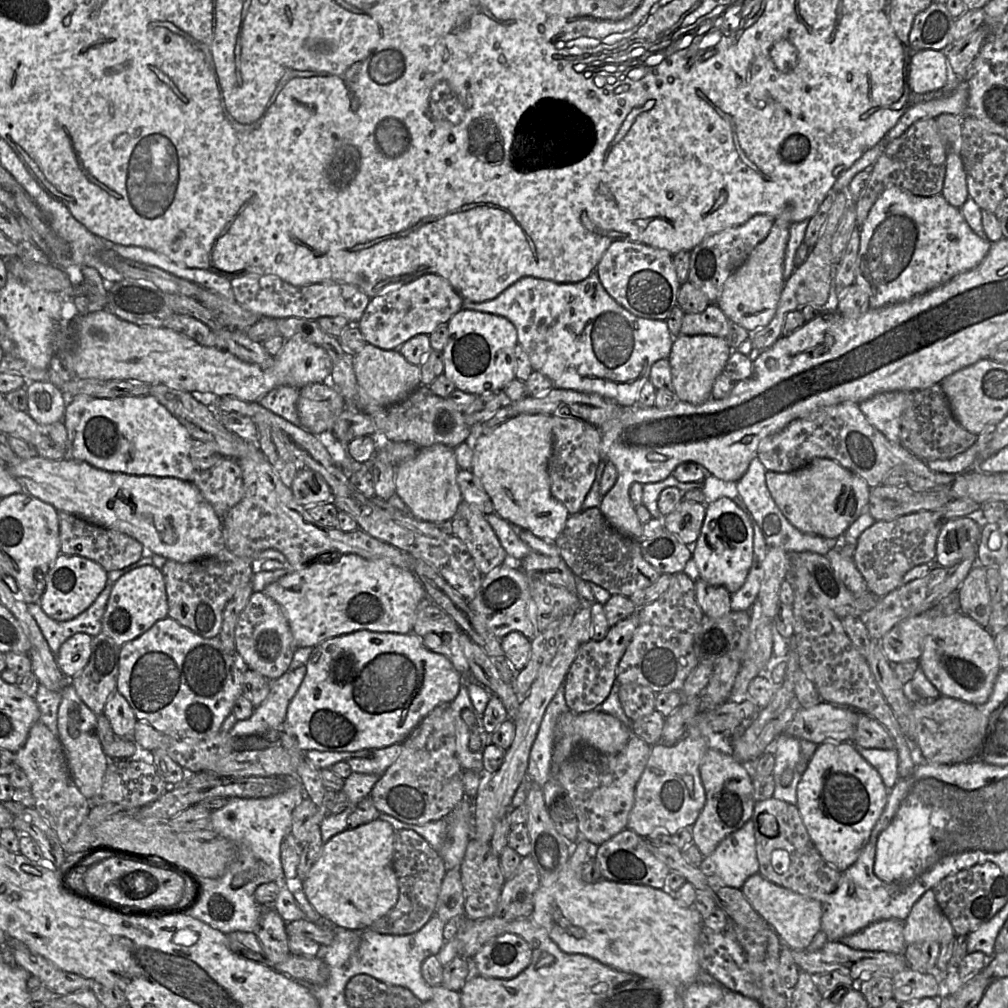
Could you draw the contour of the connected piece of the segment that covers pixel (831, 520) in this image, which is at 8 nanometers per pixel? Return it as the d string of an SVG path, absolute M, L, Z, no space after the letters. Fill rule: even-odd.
M814 458L807 465L792 471L777 473L766 471L767 488L779 510L801 532L825 538L837 538L866 510L871 488L858 475L828 458Z

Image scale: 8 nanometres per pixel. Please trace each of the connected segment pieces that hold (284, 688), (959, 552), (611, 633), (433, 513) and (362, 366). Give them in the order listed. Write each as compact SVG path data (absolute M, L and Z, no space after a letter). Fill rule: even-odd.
M306 666L286 671L281 677L272 680L270 692L260 706L254 709L247 720L238 720L230 730L232 736L263 735L273 744L280 744L280 734L285 721L287 708L299 689Z
M976 516L947 520L941 527L935 560L939 567L950 567L966 558L976 558L982 522Z
M635 613L611 626L603 640L589 640L581 645L563 683L565 701L569 710L579 714L599 709L616 682L618 664L632 640L637 626L638 618Z
M440 443L422 447L415 457L395 469L395 493L417 519L428 522L451 520L462 501L456 480L459 469L453 448Z
M367 343L354 354L353 367L357 380L358 397L357 407L352 409L359 409L367 414L403 401L421 385L420 366L409 363L397 349L385 350Z

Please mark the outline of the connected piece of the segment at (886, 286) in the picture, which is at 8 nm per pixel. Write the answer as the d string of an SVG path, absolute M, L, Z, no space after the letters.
M890 187L886 189L871 207L865 221L859 230L859 250L855 264L855 281L869 296L869 307L879 308L885 305L909 300L914 296L930 291L954 278L955 276L969 271L978 266L986 257L990 249L990 241L979 237L968 225L963 217L961 210L950 205L941 193L924 197L914 195L907 190L899 187Z

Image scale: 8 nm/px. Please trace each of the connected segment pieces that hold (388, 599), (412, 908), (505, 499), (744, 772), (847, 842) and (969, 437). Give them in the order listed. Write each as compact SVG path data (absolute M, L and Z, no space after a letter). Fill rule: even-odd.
M356 554L326 556L329 561L290 571L262 591L280 605L296 649L315 647L327 639L359 630L399 634L413 631L420 604L427 596L411 571Z
M409 829L396 831L393 869L398 881L398 900L393 908L368 928L381 934L407 935L420 930L436 912L436 904L446 873L445 864L430 844Z
M520 413L491 431L473 437L471 443L471 471L489 495L494 513L512 526L554 542L570 514L550 490L548 462L553 446L552 416Z
M708 748L701 760L699 774L705 792L705 804L691 827L692 843L707 857L728 835L739 830L752 816L754 799L752 773L732 755Z
M825 741L817 746L797 785L796 807L814 847L829 865L843 872L855 863L886 806L888 793L878 771L856 751L852 742Z
M940 383L913 392L912 401L901 416L900 444L923 461L950 459L972 446L977 436L965 430L953 417Z

